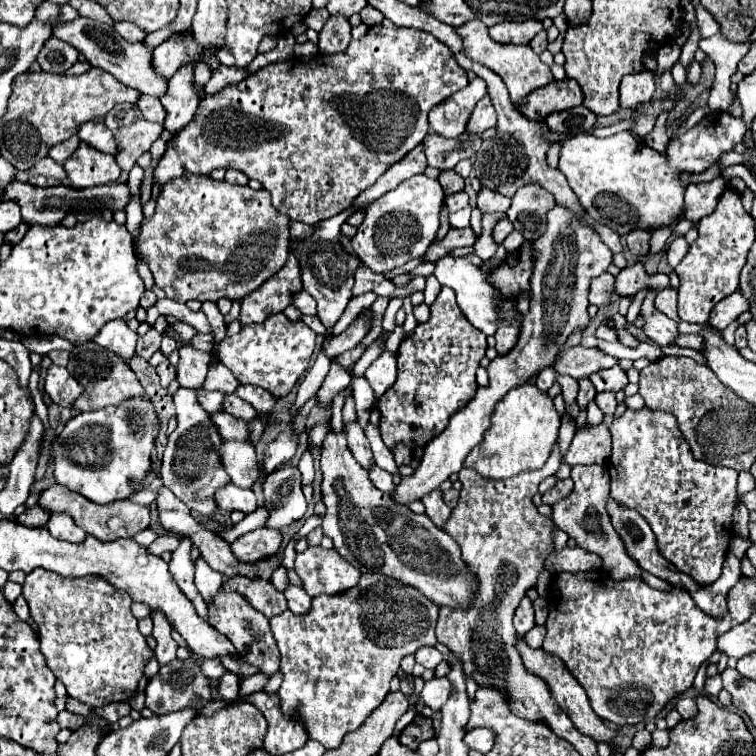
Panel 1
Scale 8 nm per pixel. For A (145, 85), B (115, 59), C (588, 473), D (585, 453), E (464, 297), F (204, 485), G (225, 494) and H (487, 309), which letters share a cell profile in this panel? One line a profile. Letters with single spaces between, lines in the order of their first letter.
A B
C
D
E H
F
G

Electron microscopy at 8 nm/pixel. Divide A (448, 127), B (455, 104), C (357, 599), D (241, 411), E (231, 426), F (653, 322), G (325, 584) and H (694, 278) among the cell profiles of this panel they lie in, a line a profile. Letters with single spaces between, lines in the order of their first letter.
A B
C
D
E
F
G
H

